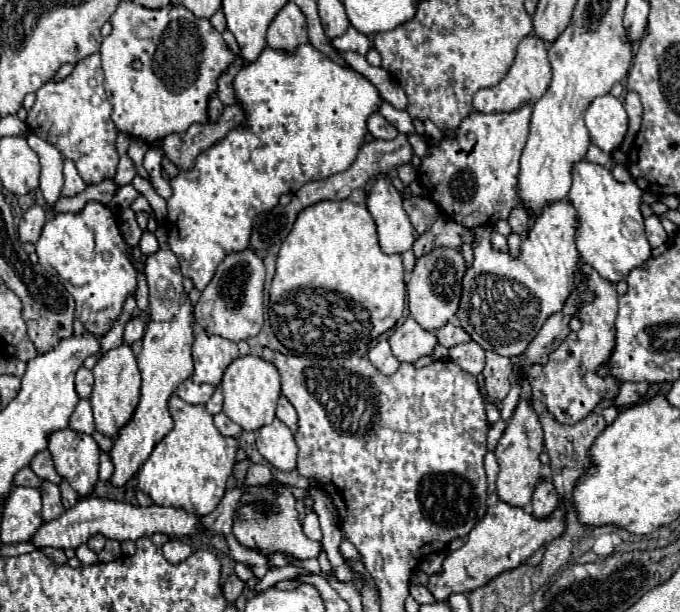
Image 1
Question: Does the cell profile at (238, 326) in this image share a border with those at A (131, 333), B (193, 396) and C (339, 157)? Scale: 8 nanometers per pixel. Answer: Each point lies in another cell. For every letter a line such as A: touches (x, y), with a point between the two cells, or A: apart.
A: apart
B: apart
C: touches (221, 262)

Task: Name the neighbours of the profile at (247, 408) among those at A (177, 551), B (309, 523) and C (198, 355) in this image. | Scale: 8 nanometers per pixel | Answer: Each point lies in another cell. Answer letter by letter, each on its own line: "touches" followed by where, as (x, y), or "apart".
A: apart
B: apart
C: touches (226, 368)

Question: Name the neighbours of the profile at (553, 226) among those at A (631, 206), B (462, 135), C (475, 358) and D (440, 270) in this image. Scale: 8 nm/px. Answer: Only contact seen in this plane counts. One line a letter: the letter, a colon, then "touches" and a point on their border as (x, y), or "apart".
A: touches (574, 229)
B: touches (480, 224)
C: touches (477, 344)
D: touches (460, 293)

